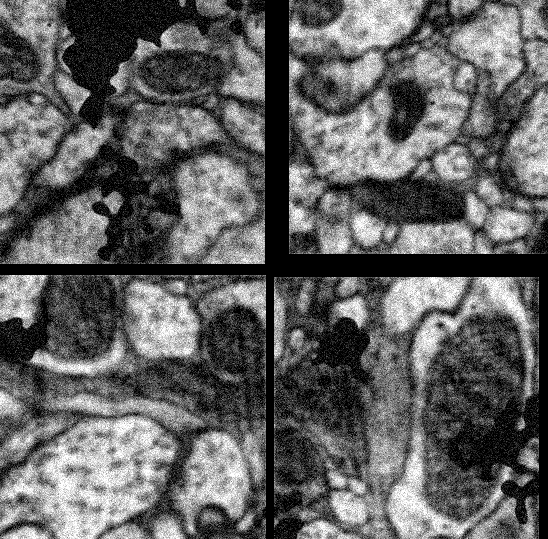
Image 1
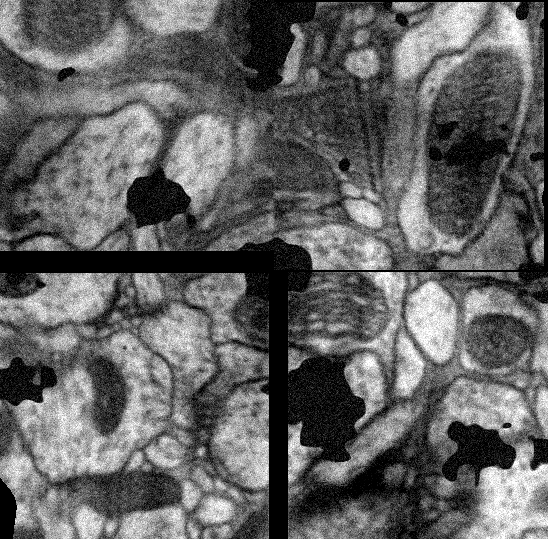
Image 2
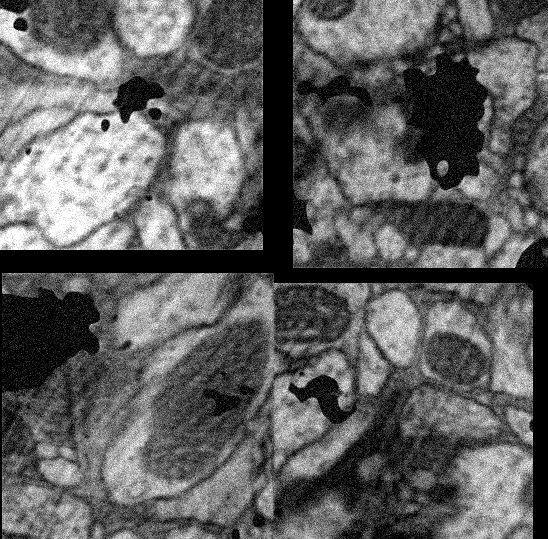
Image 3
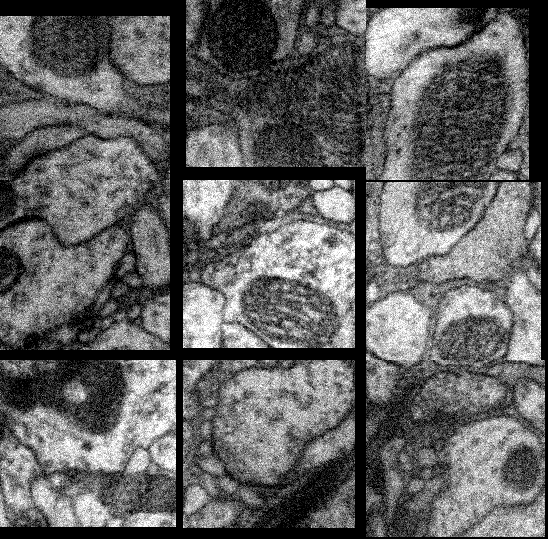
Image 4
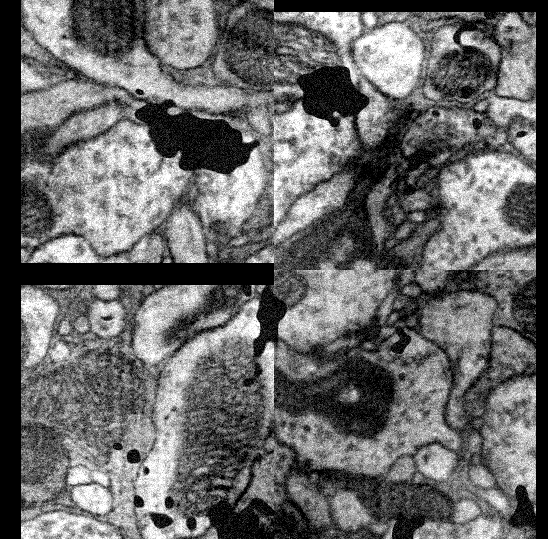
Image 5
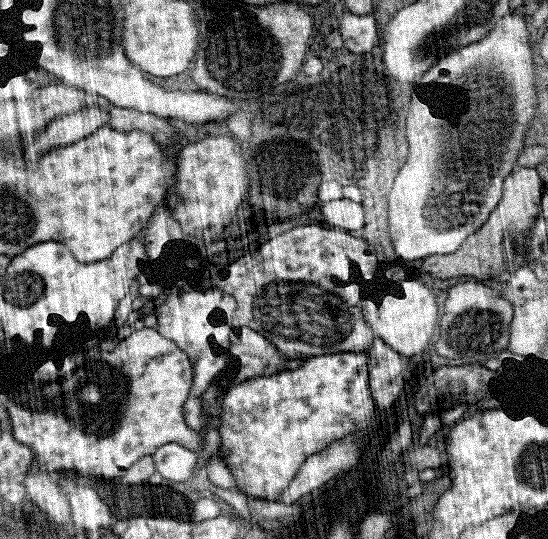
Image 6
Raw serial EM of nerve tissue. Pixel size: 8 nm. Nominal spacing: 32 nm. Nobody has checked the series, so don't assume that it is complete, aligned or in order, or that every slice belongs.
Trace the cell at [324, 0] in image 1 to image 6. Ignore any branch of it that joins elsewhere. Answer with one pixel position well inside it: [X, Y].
[46, 297]

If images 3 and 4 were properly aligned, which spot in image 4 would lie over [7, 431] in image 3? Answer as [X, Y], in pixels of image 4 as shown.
[298, 154]

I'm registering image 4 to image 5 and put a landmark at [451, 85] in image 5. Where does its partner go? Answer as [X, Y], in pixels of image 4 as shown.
[459, 354]

